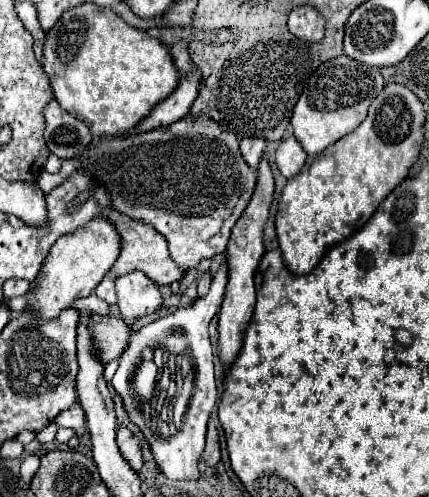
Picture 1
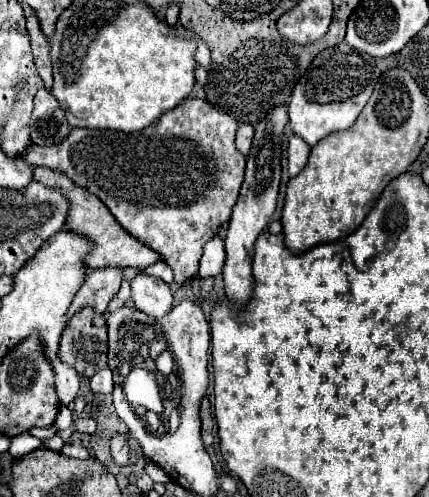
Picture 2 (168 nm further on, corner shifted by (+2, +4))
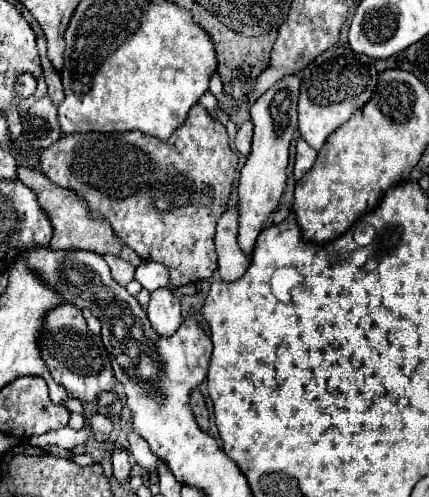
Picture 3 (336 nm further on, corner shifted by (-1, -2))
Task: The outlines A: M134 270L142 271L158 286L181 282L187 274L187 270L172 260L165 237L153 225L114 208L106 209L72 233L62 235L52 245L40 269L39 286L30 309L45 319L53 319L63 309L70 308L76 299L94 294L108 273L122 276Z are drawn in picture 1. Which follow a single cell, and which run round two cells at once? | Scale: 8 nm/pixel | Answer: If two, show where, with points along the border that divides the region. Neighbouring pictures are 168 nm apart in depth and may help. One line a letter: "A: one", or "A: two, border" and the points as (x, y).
A: two, border (100, 214), (108, 216), (114, 222), (121, 238), (120, 251), (111, 271)

